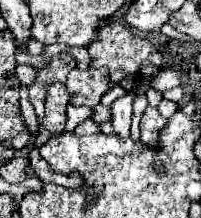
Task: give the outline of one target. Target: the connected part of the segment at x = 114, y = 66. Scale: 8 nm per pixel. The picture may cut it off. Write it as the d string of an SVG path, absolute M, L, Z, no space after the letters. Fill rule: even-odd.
M106 23L100 27L98 31L98 39L88 47L90 53L90 67L98 69L98 67L106 67L108 75L110 75L110 89L116 87L124 77L128 75L138 75L140 67L144 63L152 63L154 67L162 69L166 65L166 61L162 59L160 51L154 47L154 43L150 43L146 37L130 31L126 25L122 23Z

